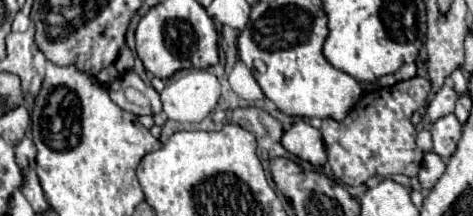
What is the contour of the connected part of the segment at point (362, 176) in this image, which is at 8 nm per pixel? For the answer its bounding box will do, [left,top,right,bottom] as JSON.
[321,76,431,186]

